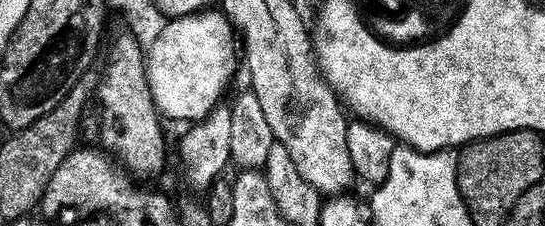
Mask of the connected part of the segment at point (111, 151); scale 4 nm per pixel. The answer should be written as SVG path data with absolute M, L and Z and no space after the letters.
M129 32L122 35L110 46L110 55L106 58L106 71L101 71L96 91L96 106L98 102L98 142L111 158L124 167L127 174L135 179L158 178L166 170L166 134L162 131L164 119L158 113L158 105L150 92L146 76L146 54L141 44Z

